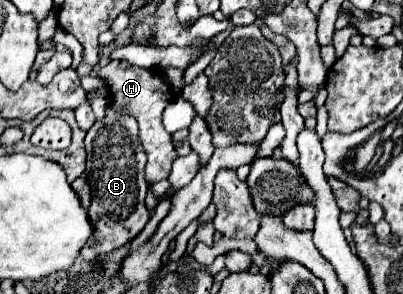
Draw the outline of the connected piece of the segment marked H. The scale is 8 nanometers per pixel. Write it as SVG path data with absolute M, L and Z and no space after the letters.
M113 60L109 66L101 68L99 76L105 78L105 82L109 84L111 106L115 106L117 112L123 110L123 114L133 116L139 124L139 140L147 154L147 164L145 164L147 182L155 184L155 182L167 178L171 172L171 164L177 158L177 152L171 142L171 134L161 124L161 112L173 100L171 86L167 84L167 80L163 76L157 76L155 70L147 70L147 68L139 68L139 66L121 68L119 60Z

